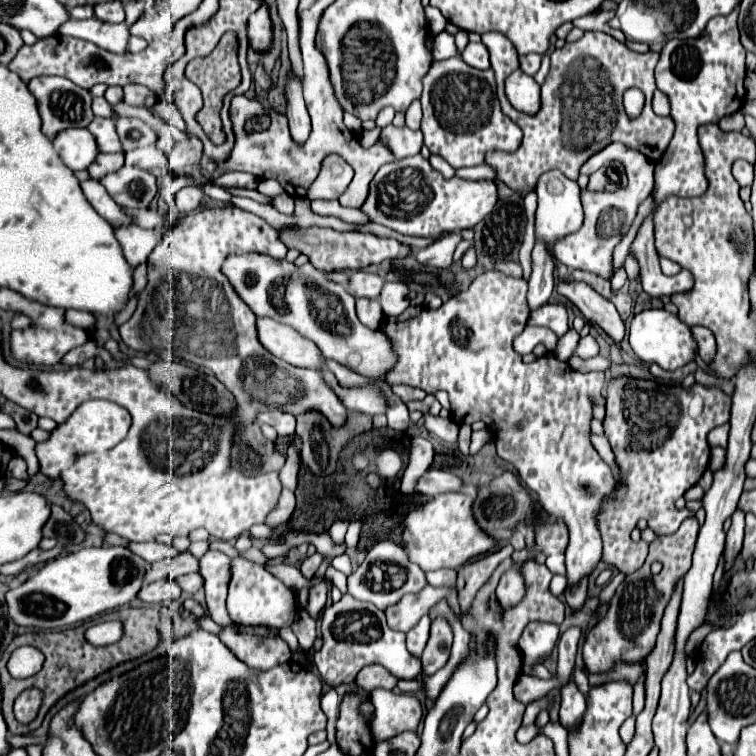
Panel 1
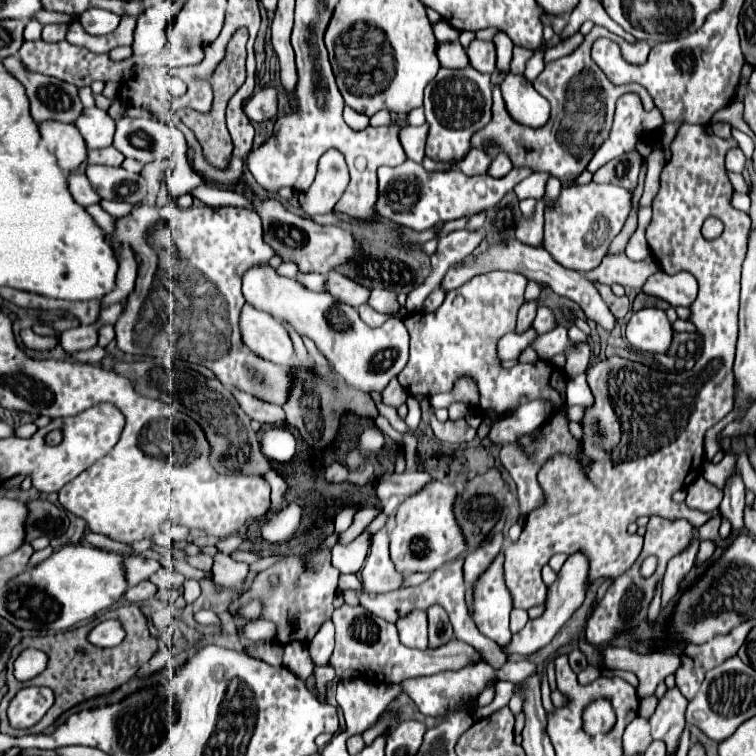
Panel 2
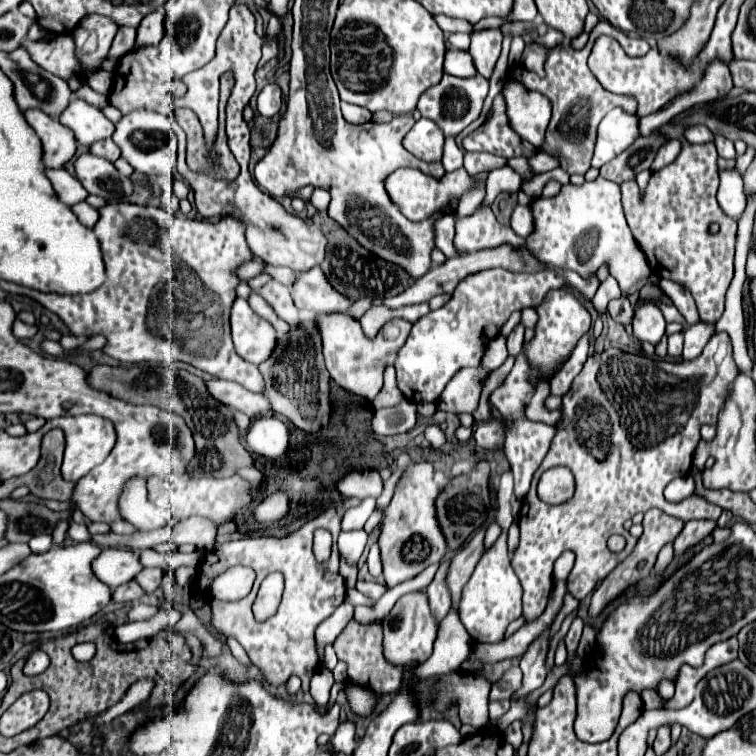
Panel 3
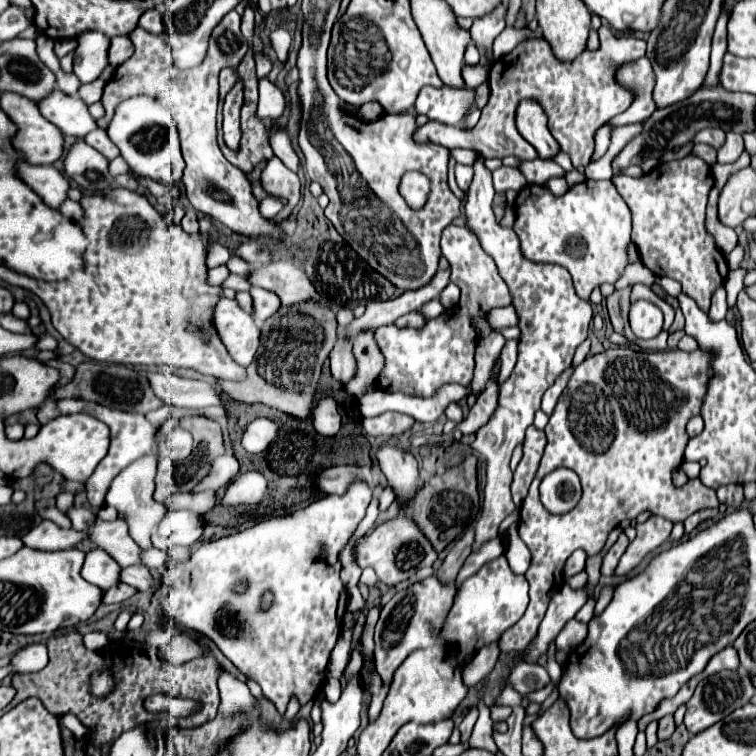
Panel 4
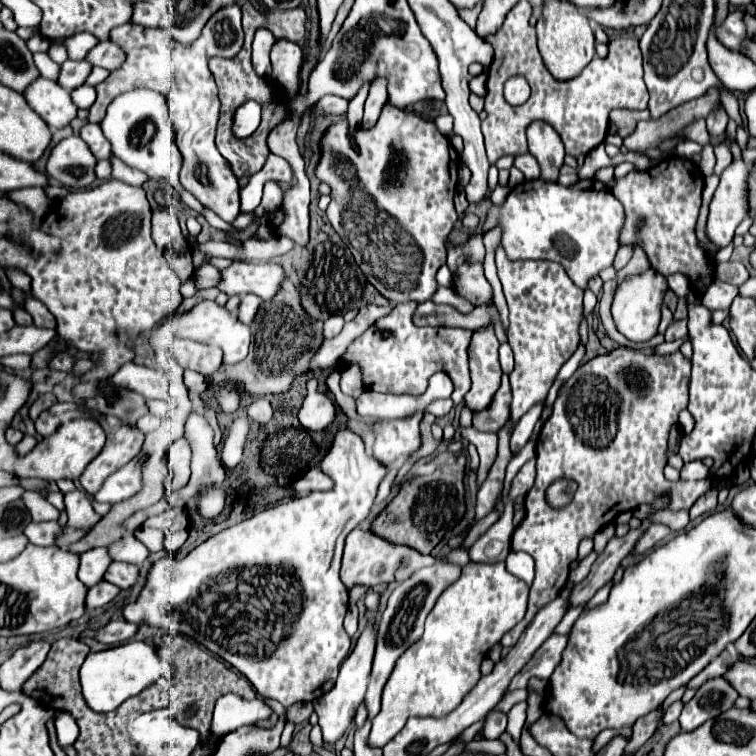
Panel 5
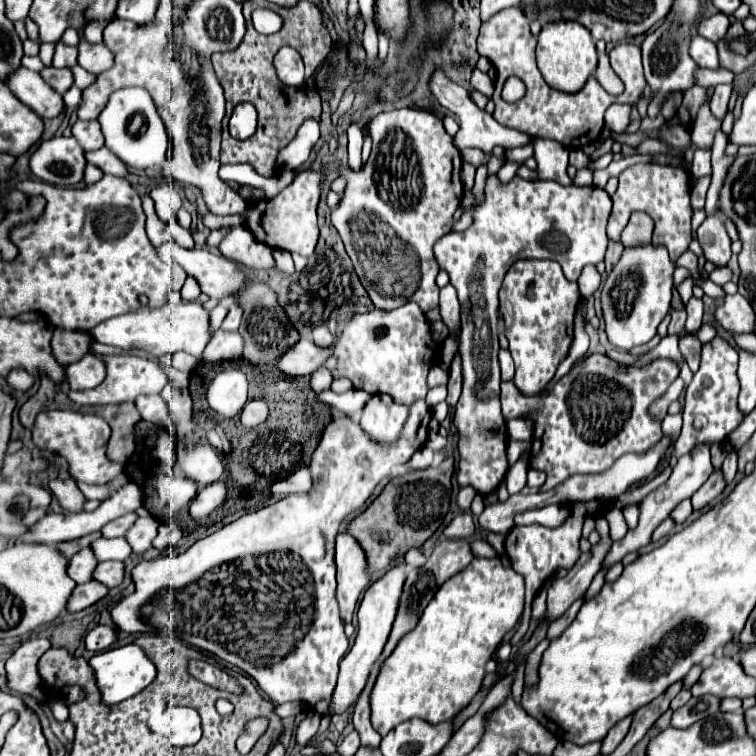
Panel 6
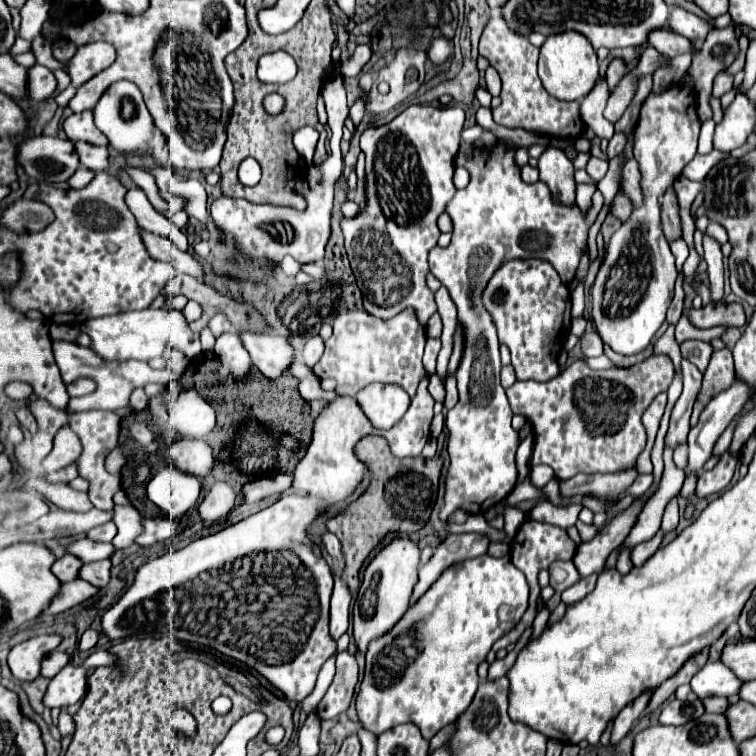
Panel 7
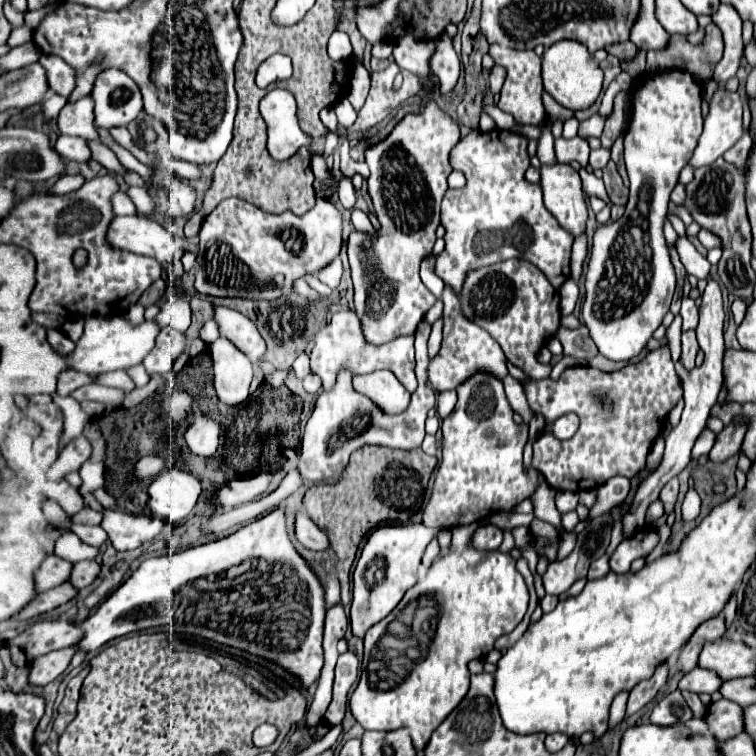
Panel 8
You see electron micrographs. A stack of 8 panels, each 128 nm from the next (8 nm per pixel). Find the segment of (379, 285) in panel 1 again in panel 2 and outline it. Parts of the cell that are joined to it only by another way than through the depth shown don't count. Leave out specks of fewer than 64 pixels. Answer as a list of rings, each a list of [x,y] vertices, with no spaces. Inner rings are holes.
[[[336,270],[328,272],[326,290],[332,292],[342,302],[354,306],[354,308],[360,306],[360,304],[366,304],[368,298],[370,298],[370,290],[366,290],[366,286],[358,286],[358,282],[346,278],[344,274],[338,274]]]

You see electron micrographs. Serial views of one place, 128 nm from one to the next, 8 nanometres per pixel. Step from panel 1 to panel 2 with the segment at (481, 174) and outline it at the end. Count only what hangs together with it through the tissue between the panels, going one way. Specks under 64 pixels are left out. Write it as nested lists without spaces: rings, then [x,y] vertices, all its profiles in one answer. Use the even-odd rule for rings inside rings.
[[[498,154],[498,156],[492,160],[492,164],[488,166],[488,174],[492,174],[494,178],[502,178],[502,176],[506,176],[510,170],[512,170],[512,162],[510,162],[510,158],[508,158],[506,154]]]

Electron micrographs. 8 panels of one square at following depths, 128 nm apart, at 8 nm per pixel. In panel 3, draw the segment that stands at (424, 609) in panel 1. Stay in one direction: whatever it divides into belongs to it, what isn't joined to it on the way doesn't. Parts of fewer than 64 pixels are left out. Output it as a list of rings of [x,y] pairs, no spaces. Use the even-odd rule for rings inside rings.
[[[484,528],[476,530],[470,542],[462,546],[462,550],[456,552],[456,556],[450,562],[450,574],[446,576],[446,586],[450,586],[450,596],[452,596],[452,606],[458,612],[458,602],[462,596],[462,588],[470,580],[470,574],[474,572],[480,556],[484,554]],[[350,588],[348,590],[348,594],[346,594],[346,600],[350,602],[350,604],[362,604],[362,606],[374,606],[374,600],[372,598],[366,598],[364,594],[360,594],[360,592],[356,592],[354,588]]]

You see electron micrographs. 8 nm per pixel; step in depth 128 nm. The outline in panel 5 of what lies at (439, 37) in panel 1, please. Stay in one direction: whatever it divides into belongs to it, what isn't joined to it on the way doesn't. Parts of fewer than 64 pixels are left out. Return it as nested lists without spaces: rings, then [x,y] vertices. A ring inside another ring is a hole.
[[[482,72],[482,74],[478,74],[478,76],[474,76],[470,80],[470,90],[474,94],[478,94],[478,96],[484,96],[486,94],[486,72]]]

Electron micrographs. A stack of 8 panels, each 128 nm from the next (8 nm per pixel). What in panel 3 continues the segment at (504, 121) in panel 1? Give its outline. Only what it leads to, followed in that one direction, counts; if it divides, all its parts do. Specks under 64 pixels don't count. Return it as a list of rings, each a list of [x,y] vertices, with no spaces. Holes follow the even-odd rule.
[[[444,74],[438,84],[428,88],[418,102],[418,110],[424,118],[436,122],[436,126],[444,132],[444,138],[456,138],[464,128],[468,128],[474,120],[480,118],[484,98],[488,92],[466,92],[466,78]]]

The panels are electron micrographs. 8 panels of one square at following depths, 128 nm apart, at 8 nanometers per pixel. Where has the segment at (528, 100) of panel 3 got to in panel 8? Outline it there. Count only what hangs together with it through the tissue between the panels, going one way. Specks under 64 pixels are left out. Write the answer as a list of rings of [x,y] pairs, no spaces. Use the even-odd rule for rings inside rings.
[[[544,164],[540,176],[546,208],[568,232],[582,234],[588,210],[578,172],[570,164]]]

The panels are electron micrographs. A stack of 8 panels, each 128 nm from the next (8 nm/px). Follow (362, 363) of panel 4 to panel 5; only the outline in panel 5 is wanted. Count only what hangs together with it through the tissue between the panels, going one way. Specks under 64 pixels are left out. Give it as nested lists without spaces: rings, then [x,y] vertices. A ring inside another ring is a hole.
[[[346,366],[342,370],[342,380],[340,380],[340,388],[346,396],[358,398],[364,392],[364,382],[362,382],[362,372],[358,366]]]

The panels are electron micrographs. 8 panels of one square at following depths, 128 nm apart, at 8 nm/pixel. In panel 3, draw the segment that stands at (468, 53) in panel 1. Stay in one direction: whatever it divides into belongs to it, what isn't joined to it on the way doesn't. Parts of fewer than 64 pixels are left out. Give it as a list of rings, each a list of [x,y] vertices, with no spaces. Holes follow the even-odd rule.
[[[498,28],[472,34],[472,42],[470,42],[468,52],[474,60],[478,74],[482,74],[484,78],[490,78],[494,64],[500,56],[500,48],[502,48],[502,32]]]

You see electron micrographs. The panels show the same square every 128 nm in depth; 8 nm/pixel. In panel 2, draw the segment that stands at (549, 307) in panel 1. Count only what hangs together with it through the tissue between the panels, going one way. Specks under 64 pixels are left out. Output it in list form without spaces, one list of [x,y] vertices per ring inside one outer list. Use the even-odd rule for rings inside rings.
[[[540,306],[532,326],[534,326],[534,330],[538,334],[546,334],[546,332],[550,332],[550,330],[554,330],[558,326],[558,318],[556,318],[556,314],[548,306]]]

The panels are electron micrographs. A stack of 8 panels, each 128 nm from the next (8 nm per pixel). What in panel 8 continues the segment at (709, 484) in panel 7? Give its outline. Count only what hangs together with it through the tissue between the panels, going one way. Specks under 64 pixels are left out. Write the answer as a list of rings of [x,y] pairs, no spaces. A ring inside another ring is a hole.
[[[730,424],[730,426],[726,426],[716,436],[716,444],[710,450],[710,460],[714,464],[722,464],[728,458],[732,458],[734,454],[738,454],[740,448],[742,448],[744,434],[746,434],[746,426],[744,424]]]

